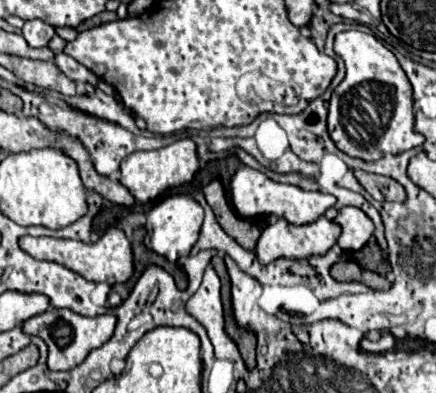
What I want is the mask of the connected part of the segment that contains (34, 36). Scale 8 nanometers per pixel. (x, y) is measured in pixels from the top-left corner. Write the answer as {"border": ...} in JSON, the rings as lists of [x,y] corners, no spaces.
{"border":[[[32,19],[24,23],[22,35],[30,47],[46,47],[48,41],[54,37],[54,27],[50,27],[40,19]]]}

